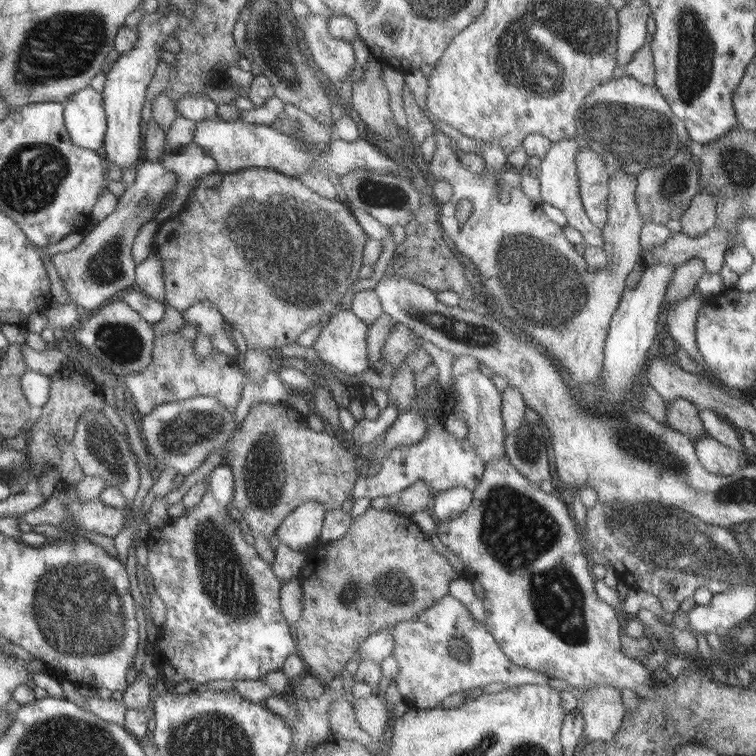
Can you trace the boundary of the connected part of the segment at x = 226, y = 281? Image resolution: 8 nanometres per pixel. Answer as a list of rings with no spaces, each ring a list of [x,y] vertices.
[[[250,167],[233,173],[216,172],[199,176],[189,192],[186,206],[175,217],[165,220],[159,224],[159,229],[153,236],[152,244],[155,253],[159,256],[163,266],[163,277],[165,282],[165,302],[178,311],[186,310],[188,307],[202,301],[210,301],[223,313],[224,320],[230,326],[240,330],[246,341],[248,349],[272,349],[297,345],[300,336],[304,332],[312,332],[316,324],[325,324],[325,320],[332,320],[333,316],[342,308],[344,296],[360,284],[360,270],[364,264],[368,264],[368,244],[372,244],[372,237],[364,230],[348,202],[332,200],[320,196],[319,193],[306,187],[296,177],[286,176],[276,169]]]

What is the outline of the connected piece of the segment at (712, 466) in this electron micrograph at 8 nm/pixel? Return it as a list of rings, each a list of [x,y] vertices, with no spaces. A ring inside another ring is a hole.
[[[699,436],[694,443],[699,460],[712,474],[734,476],[742,464],[740,453],[722,441],[716,440],[716,437]]]

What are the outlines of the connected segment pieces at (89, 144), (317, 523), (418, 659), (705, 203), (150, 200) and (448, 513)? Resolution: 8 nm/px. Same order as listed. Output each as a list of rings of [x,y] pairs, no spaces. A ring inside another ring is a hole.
[[[91,86],[86,87],[75,92],[63,105],[66,129],[74,144],[91,151],[101,151],[107,132],[103,95]]]
[[[309,500],[283,520],[282,526],[276,531],[279,542],[295,551],[310,546],[320,536],[326,514],[319,502]]]
[[[451,594],[435,602],[426,611],[420,612],[415,620],[396,624],[389,630],[395,642],[391,655],[399,668],[394,680],[403,701],[412,709],[433,709],[454,699],[462,691],[485,687],[488,684],[504,684],[506,689],[520,685],[548,685],[548,676],[514,664],[492,633],[488,632],[488,626],[476,621],[468,608]]]
[[[699,188],[680,218],[680,232],[691,237],[702,236],[716,226],[717,216],[715,198],[706,189]]]
[[[161,158],[154,163],[144,160],[136,168],[137,178],[119,198],[114,211],[85,234],[78,248],[60,251],[51,256],[51,261],[69,292],[69,303],[88,310],[100,308],[135,284],[136,263],[130,253],[134,238],[140,226],[153,220],[165,200],[173,195],[173,188],[177,183],[177,176],[161,165]]]
[[[456,487],[450,491],[435,494],[432,516],[439,521],[458,518],[471,506],[474,492]]]

